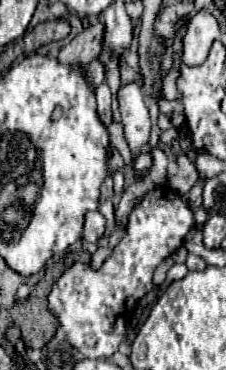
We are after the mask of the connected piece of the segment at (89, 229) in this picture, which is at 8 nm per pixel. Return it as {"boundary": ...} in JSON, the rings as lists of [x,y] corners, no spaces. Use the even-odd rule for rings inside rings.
{"boundary":[[[88,212],[86,220],[84,220],[84,234],[82,240],[96,244],[106,230],[106,218],[100,212]]]}

